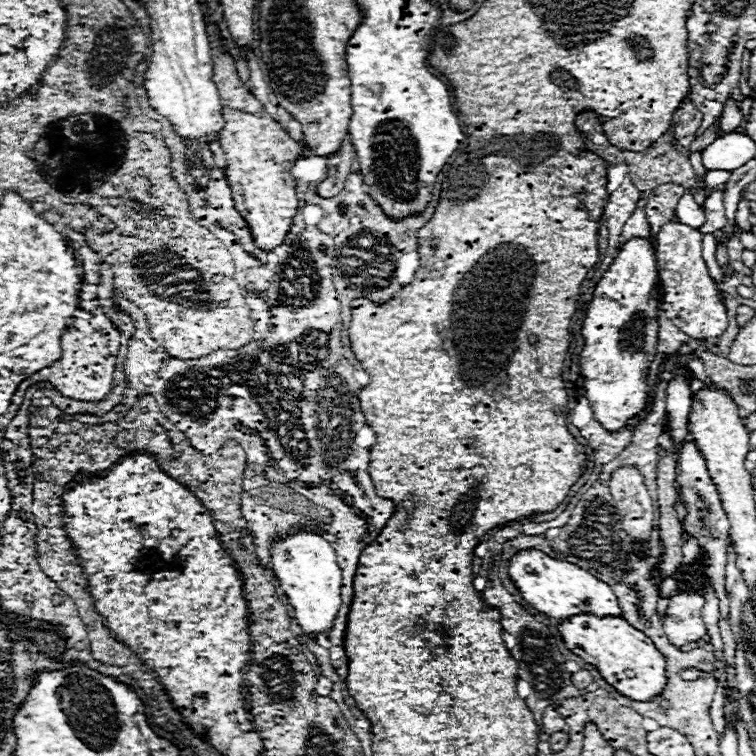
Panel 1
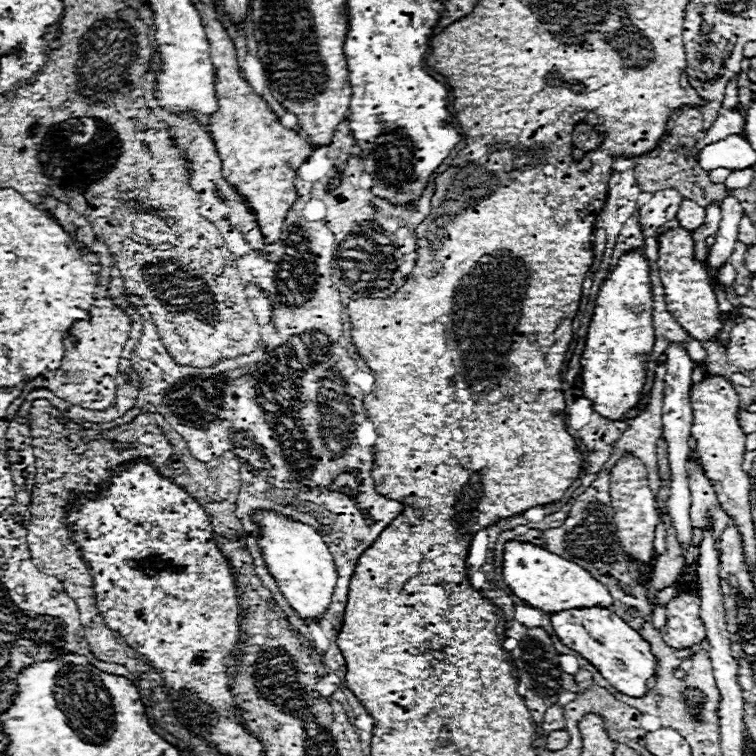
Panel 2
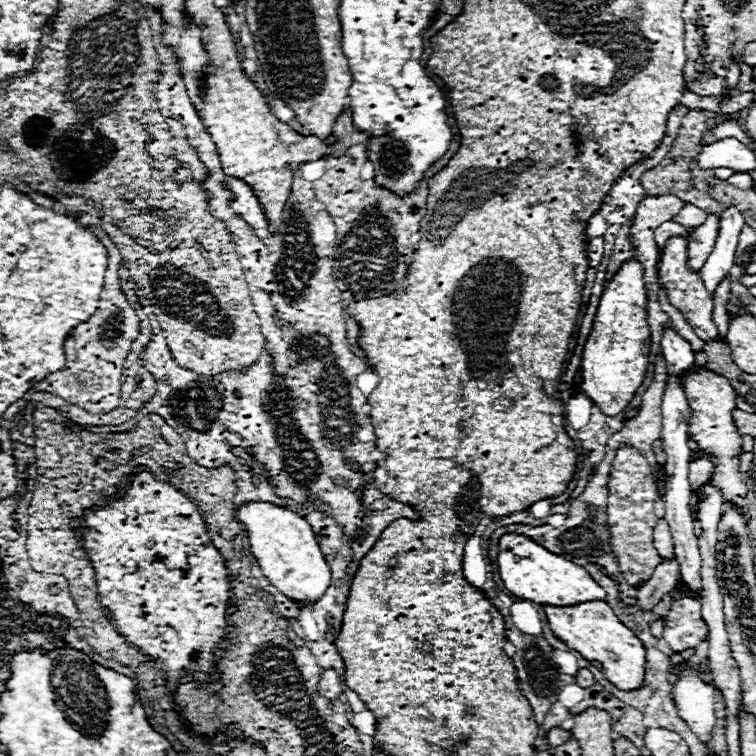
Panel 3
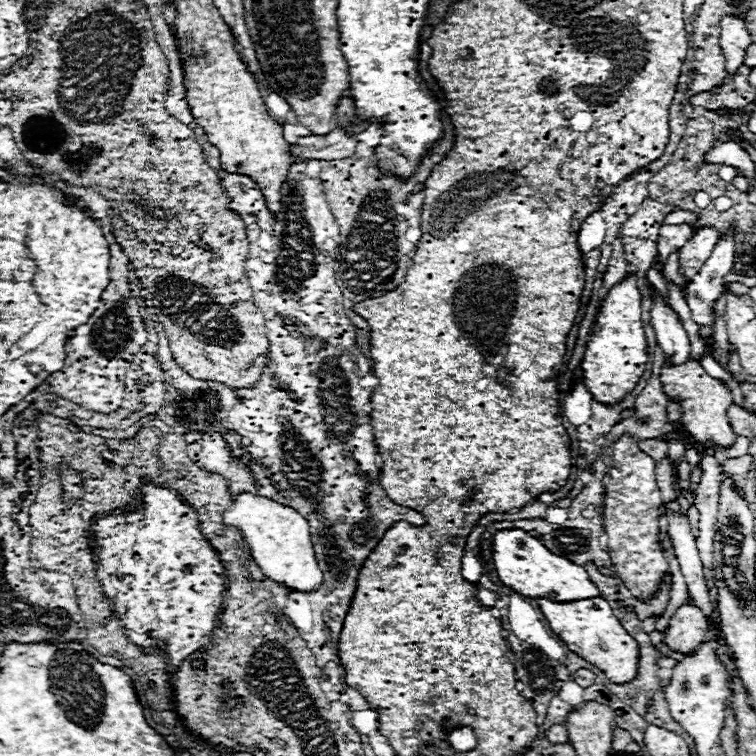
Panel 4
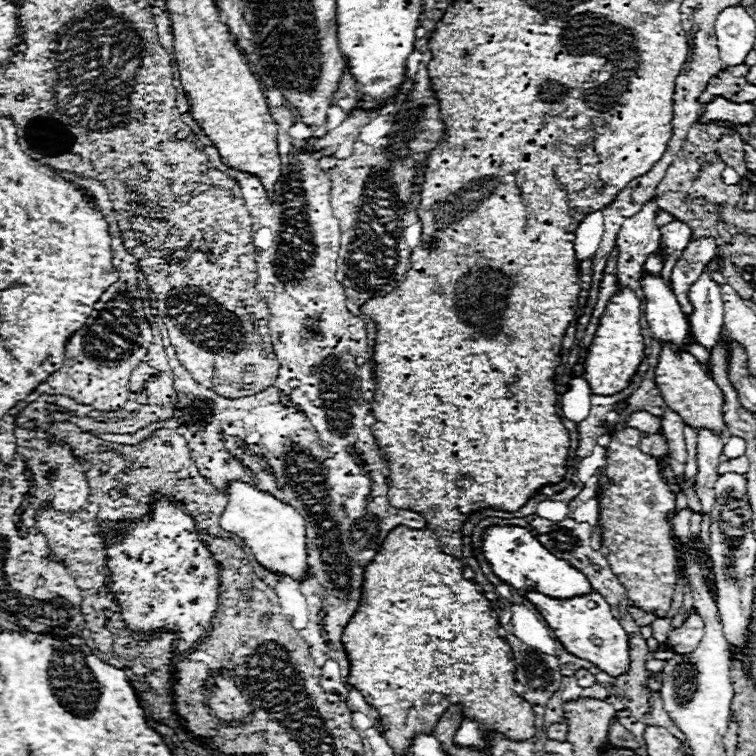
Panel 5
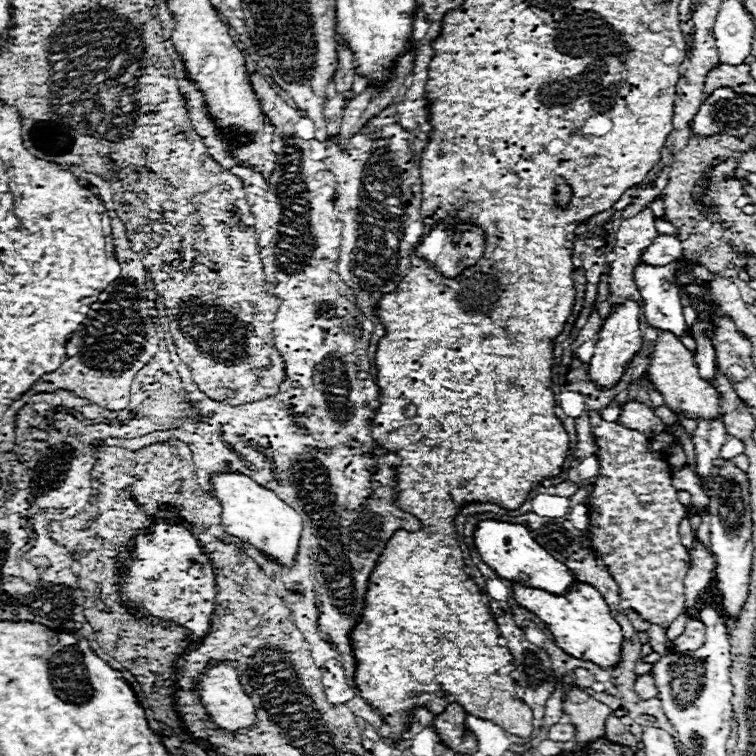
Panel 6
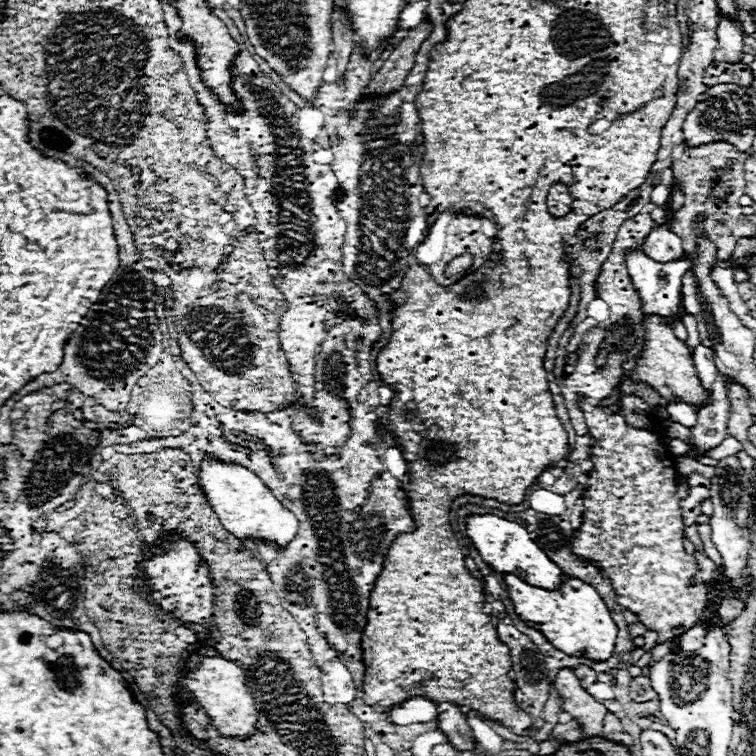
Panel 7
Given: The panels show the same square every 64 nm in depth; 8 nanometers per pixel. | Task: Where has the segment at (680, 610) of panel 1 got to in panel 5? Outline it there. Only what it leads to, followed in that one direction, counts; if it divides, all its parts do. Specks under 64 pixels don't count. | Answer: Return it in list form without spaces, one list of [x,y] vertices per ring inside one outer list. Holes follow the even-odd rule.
[[[696,612],[686,614],[680,628],[670,628],[668,634],[668,648],[676,654],[690,654],[702,642],[704,636],[704,622]]]

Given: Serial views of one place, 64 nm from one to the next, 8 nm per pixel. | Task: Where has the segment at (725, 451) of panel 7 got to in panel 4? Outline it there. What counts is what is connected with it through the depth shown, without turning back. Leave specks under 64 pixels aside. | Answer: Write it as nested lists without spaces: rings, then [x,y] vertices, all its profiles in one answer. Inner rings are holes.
[[[738,436],[736,444],[734,444],[732,448],[728,448],[728,450],[726,450],[726,456],[728,456],[728,458],[744,456],[744,454],[748,454],[748,448],[750,448],[750,440],[746,440],[744,436]]]

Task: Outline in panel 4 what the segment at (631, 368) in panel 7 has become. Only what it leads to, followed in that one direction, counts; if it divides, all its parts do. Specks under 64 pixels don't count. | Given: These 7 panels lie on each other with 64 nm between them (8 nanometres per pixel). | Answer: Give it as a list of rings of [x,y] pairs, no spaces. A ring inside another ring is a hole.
[[[688,360],[682,366],[670,366],[666,364],[662,368],[662,384],[668,398],[678,396],[682,400],[684,408],[684,426],[686,432],[694,438],[696,444],[706,446],[708,442],[714,442],[720,448],[730,448],[736,442],[736,434],[728,422],[728,408],[732,404],[732,394],[726,384],[712,378],[696,360]]]

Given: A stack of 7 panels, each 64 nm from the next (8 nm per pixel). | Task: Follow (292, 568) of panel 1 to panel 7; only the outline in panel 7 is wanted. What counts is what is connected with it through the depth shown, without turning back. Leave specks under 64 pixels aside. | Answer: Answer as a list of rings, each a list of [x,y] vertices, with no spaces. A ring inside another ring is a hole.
[[[204,458],[200,482],[204,486],[204,494],[208,502],[212,504],[214,512],[220,516],[222,526],[238,536],[238,538],[250,538],[250,540],[268,540],[270,544],[282,548],[292,542],[292,538],[298,532],[298,518],[294,512],[282,506],[280,500],[272,494],[270,488],[264,486],[264,482],[252,474],[250,470],[236,466],[236,464],[220,464],[210,458]]]

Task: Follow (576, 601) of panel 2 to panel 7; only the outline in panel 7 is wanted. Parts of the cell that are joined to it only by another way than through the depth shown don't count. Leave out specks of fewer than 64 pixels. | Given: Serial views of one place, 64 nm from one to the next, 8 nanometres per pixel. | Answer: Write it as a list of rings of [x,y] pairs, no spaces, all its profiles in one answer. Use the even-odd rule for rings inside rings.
[[[484,514],[484,516],[472,516],[468,518],[468,538],[472,540],[474,548],[478,550],[480,558],[492,566],[492,570],[500,574],[514,574],[520,580],[524,580],[530,586],[540,586],[540,588],[560,588],[564,580],[564,572],[558,564],[554,564],[542,548],[530,538],[528,530],[516,522]]]

